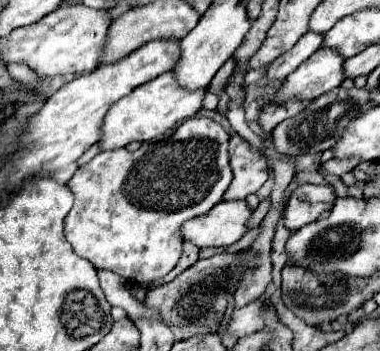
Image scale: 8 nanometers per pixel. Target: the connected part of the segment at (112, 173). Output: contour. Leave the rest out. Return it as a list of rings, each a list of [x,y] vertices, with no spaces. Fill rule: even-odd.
[[[190,117],[168,139],[142,143],[134,153],[126,149],[98,153],[68,181],[68,187],[74,193],[74,207],[66,215],[66,239],[80,257],[88,259],[98,269],[114,271],[140,285],[164,277],[174,269],[182,255],[182,223],[212,209],[222,201],[222,195],[230,187],[232,169],[228,161],[228,139],[230,135],[216,121]]]

